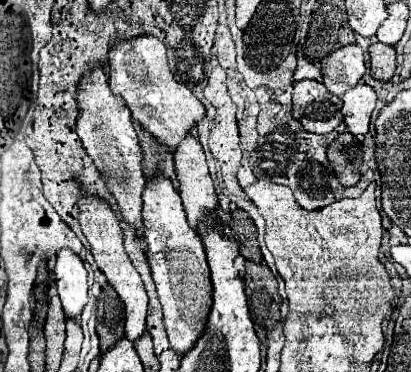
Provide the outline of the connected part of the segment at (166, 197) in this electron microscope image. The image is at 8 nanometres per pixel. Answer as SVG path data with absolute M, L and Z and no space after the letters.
M159 176L147 184L147 188L143 192L143 222L145 222L143 238L145 238L147 248L149 248L147 260L149 260L153 280L157 284L159 302L163 306L163 322L165 322L165 330L169 336L169 344L179 356L185 356L187 352L191 352L191 348L197 344L197 340L205 332L207 316L209 316L211 306L213 306L211 270L207 264L205 246L199 240L199 236L195 234L195 230L187 224L187 214L185 214L185 208L181 204L181 196L175 192L171 180L167 180L167 178Z

